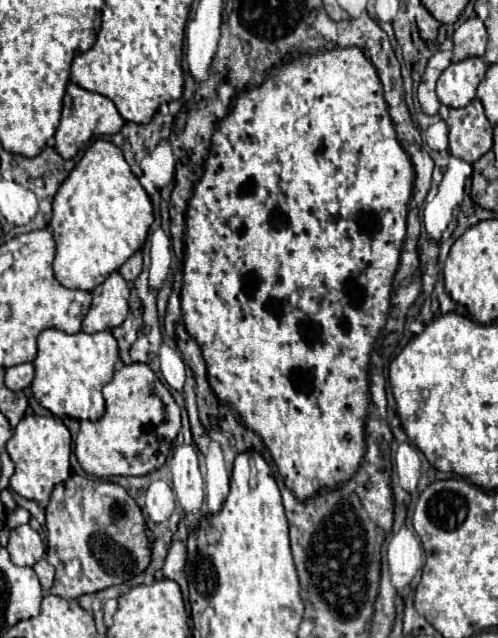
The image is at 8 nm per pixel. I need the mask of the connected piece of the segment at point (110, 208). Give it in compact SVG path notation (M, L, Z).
M97 139L61 183L53 199L53 219L49 227L57 243L53 261L55 279L67 289L95 289L109 273L117 271L141 249L151 223L151 199L127 167L121 149L111 141Z

